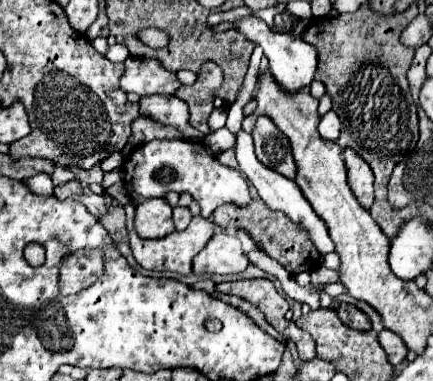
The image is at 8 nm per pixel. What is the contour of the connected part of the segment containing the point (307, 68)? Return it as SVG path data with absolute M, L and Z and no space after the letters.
M246 17L236 21L238 29L256 45L264 47L264 53L268 57L270 63L270 73L276 79L276 83L286 91L286 93L296 93L304 87L308 87L314 79L316 73L316 65L318 65L318 55L316 55L316 47L312 47L310 43L304 43L300 37L290 37L284 33L274 33L262 19L258 17Z

